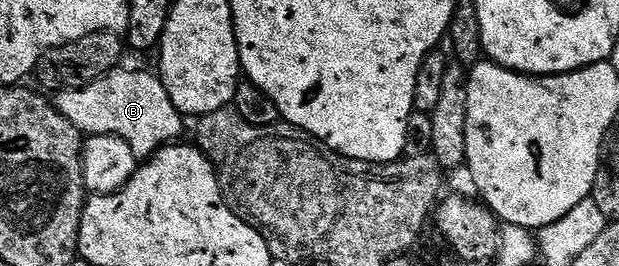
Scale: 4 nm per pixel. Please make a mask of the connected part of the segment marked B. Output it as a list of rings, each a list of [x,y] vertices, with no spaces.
[[[120,67],[114,73],[106,73],[101,79],[89,83],[84,89],[65,89],[58,94],[57,108],[84,135],[113,135],[125,139],[133,147],[136,157],[150,158],[164,146],[178,142],[183,133],[184,114],[175,106],[162,76],[142,73],[139,69]]]

